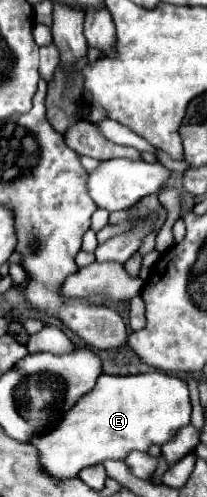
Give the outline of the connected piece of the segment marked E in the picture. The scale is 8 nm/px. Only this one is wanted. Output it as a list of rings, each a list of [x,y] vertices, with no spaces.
[[[158,370],[136,376],[100,374],[94,390],[66,410],[52,430],[30,438],[30,444],[38,450],[42,470],[64,480],[78,476],[86,466],[104,460],[124,460],[134,450],[146,452],[150,444],[168,442],[178,428],[190,424],[190,412],[188,386],[178,376]]]

